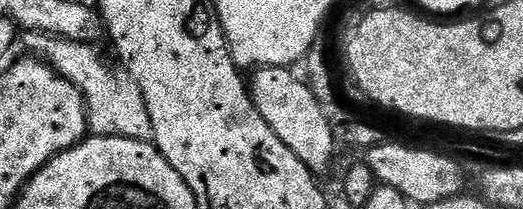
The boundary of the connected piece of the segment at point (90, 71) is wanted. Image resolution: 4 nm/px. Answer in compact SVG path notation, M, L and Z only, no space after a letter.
M22 30L19 35L20 46L25 46L30 56L45 60L65 79L83 93L85 108L89 116L87 123L93 135L103 137L123 137L124 139L153 139L151 113L143 101L141 91L136 85L124 91L117 75L105 64L105 59L91 43L77 43L74 39L63 39L59 35L48 35L46 31Z

